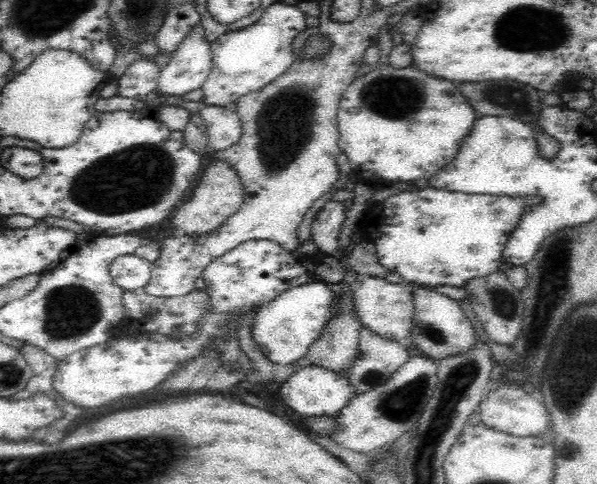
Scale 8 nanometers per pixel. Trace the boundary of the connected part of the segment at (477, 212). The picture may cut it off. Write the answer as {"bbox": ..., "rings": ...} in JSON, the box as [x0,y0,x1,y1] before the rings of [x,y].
{"bbox":[360,187,541,288],"rings":[[[426,187],[426,189],[414,189],[414,191],[410,191],[410,193],[394,195],[394,197],[386,199],[384,203],[370,207],[368,213],[366,213],[366,217],[370,219],[370,225],[368,225],[366,217],[363,217],[364,225],[360,225],[360,229],[364,232],[364,237],[374,244],[378,262],[386,268],[386,271],[398,273],[398,275],[402,277],[403,283],[411,283],[411,285],[418,284],[422,287],[449,285],[455,288],[461,288],[462,284],[465,284],[469,279],[490,275],[504,268],[501,257],[506,240],[510,237],[511,231],[514,231],[514,227],[518,225],[520,216],[528,210],[535,211],[536,205],[540,200],[541,197],[537,195],[528,195],[528,197],[513,197],[512,195],[464,195],[464,193],[452,193],[452,191],[440,191],[440,189]]]}

